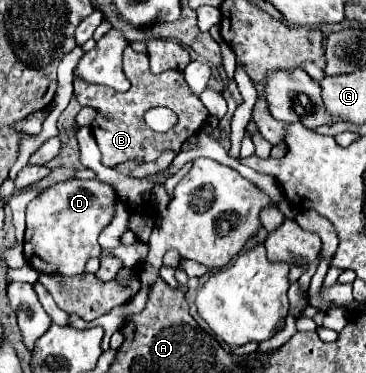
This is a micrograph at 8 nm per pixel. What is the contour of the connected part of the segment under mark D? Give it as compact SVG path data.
M68 179L44 189L26 209L24 257L40 273L80 275L92 257L100 257L98 235L110 223L116 203L112 185L100 179L76 181Z

